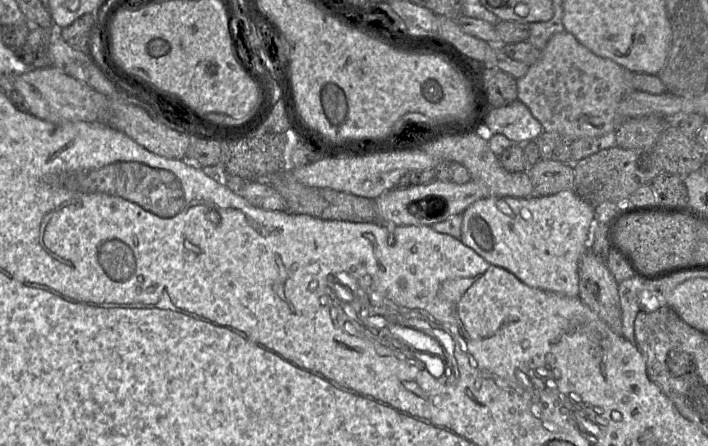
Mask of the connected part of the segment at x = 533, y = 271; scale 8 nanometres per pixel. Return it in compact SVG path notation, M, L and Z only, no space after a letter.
M574 190L529 198L485 197L462 214L459 240L485 261L505 270L525 285L579 296L579 262L590 249L595 226L594 206Z

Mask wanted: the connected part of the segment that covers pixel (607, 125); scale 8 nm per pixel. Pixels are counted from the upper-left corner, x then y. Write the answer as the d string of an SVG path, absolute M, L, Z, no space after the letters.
M564 31L551 37L542 50L540 59L529 67L523 77L517 79L518 100L531 111L544 131L556 132L573 140L597 138L617 128L619 104L627 94L635 90L634 73L608 58L597 56L581 44L574 35Z

